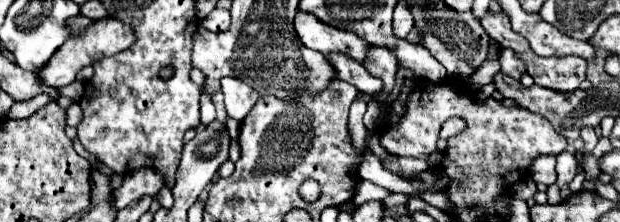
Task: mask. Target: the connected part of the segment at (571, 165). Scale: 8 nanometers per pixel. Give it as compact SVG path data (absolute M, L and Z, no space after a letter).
M561 152L557 156L557 174L559 174L557 186L561 190L561 198L567 200L569 196L573 196L573 192L569 190L569 184L577 174L577 158L571 152Z

